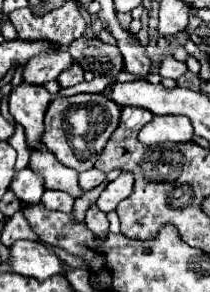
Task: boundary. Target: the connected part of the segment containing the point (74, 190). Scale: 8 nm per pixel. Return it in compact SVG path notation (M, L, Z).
M33 148L29 150L31 158L29 158L29 168L43 176L45 180L45 188L49 190L63 190L75 198L81 196L81 188L77 184L77 172L63 166L55 154L51 154L49 150L43 148Z

